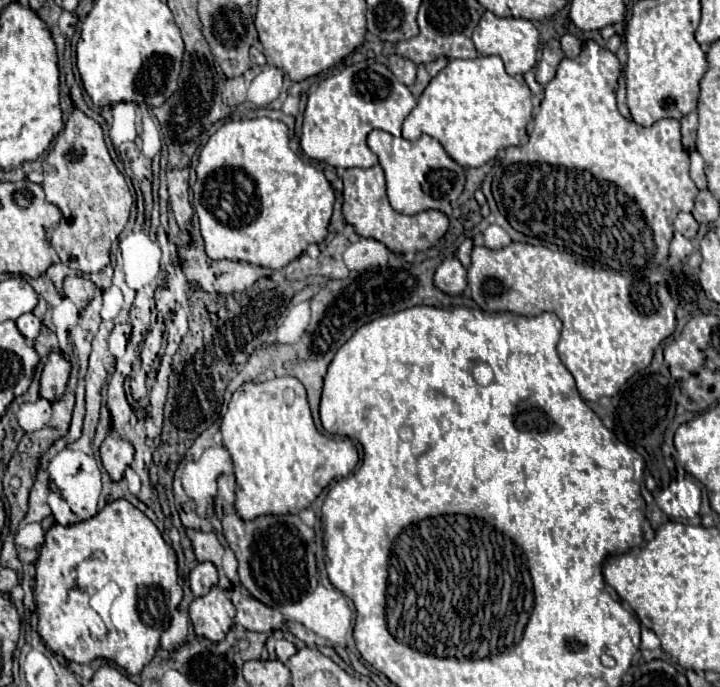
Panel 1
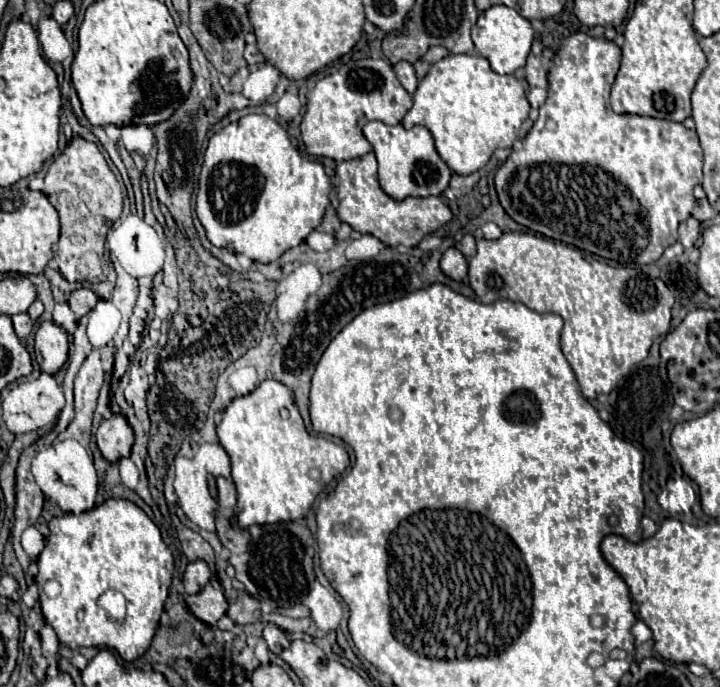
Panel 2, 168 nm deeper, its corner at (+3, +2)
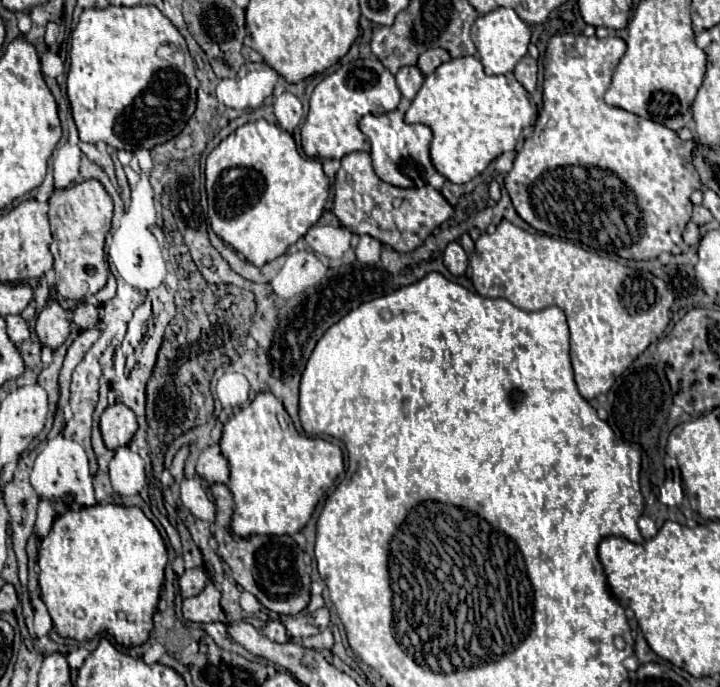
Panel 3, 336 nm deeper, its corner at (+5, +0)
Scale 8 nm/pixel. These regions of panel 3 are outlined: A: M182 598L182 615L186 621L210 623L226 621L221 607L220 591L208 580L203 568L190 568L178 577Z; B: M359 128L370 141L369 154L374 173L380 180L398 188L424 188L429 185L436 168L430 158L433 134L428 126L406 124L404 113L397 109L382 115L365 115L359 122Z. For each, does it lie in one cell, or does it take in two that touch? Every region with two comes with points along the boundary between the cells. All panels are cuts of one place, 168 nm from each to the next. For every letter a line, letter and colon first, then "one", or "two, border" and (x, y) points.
A: two, border (208, 580), (196, 595), (184, 599)
B: one

